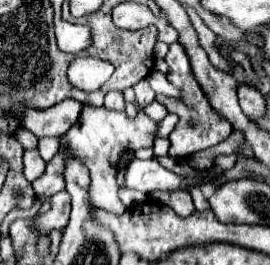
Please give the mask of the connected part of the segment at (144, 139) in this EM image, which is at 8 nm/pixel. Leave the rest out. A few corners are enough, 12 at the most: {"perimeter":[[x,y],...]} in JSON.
{"perimeter":[[134,85],[136,118],[84,104],[64,136],[90,170],[96,208],[126,212],[116,188],[122,154],[152,148],[156,93]]}

